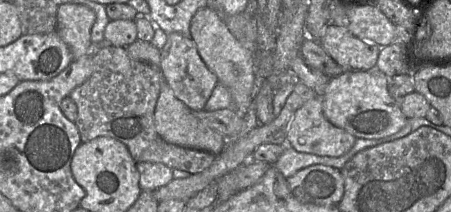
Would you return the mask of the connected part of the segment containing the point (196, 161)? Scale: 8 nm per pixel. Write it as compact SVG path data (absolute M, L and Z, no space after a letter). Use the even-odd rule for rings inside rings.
M102 46L97 49L93 55L92 74L69 95L77 106L74 123L81 141L99 136L112 137L127 147L136 163L162 163L190 174L198 174L210 167L216 157L212 153L173 145L158 135L153 114L161 85L160 69L132 59L126 47Z

